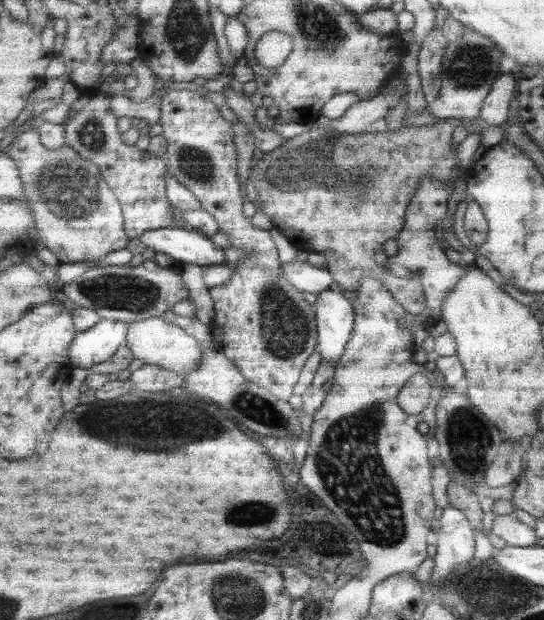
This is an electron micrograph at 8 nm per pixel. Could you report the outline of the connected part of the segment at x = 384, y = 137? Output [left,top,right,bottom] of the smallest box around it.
[248,120,457,313]

